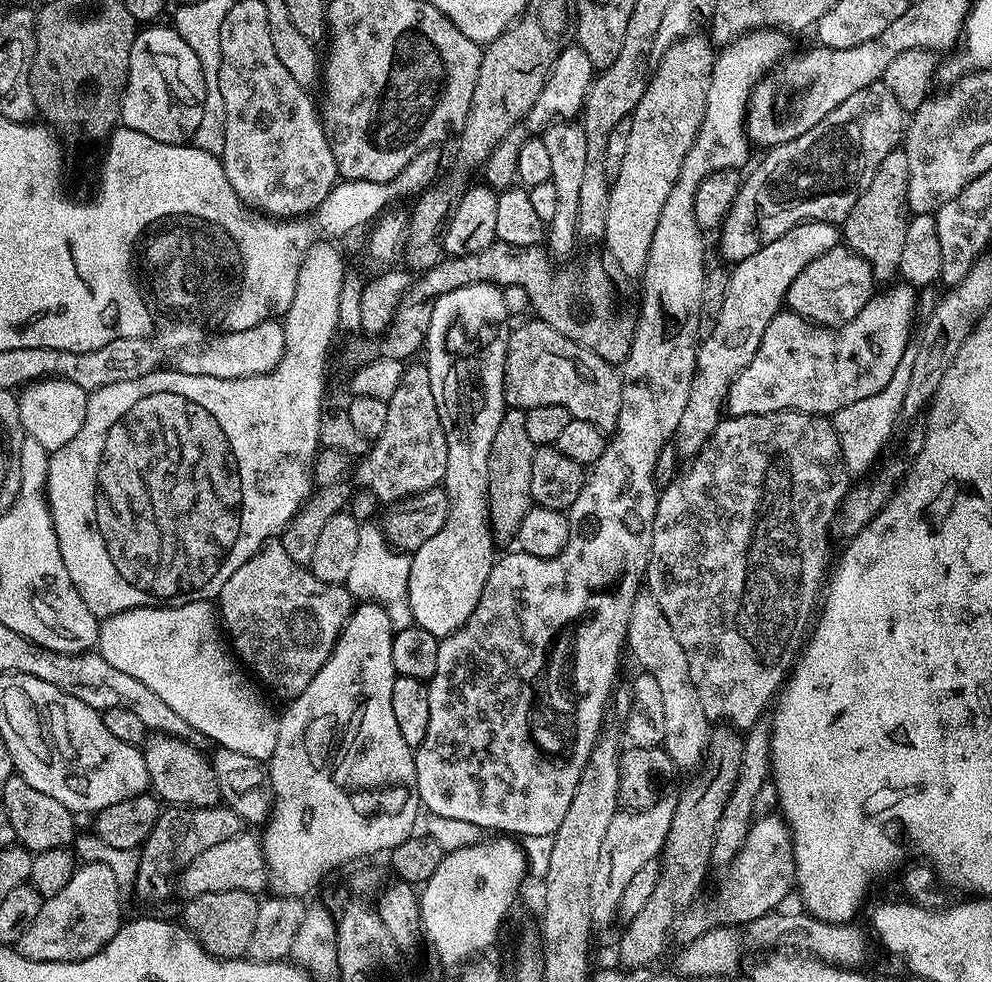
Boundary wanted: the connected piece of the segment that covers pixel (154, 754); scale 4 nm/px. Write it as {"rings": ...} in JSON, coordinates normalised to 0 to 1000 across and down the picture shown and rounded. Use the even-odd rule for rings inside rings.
{"rings":[[[153,747],[143,759],[152,805],[166,820],[179,823],[212,823],[223,818],[220,796],[211,771],[200,766],[195,757],[177,749]]]}

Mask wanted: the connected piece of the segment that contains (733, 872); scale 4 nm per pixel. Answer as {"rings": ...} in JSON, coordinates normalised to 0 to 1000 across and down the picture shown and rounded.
{"rings":[[[779,829],[767,835],[766,832],[759,834],[752,857],[727,892],[730,893],[722,904],[723,942],[751,943],[774,929],[783,928],[802,899],[798,847],[790,838],[789,831]]]}

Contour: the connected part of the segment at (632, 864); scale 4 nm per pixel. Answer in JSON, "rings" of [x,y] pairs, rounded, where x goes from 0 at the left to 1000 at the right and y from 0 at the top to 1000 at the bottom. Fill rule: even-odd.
{"rings":[[[666,813],[659,821],[648,823],[646,827],[622,826],[615,841],[611,841],[607,864],[603,866],[603,878],[599,878],[599,894],[595,894],[595,935],[602,946],[622,936],[627,910],[635,902],[639,890],[651,878],[662,875],[668,867],[680,824],[680,814]]]}

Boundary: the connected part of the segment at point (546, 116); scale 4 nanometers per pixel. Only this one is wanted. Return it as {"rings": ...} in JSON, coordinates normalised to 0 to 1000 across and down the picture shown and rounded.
{"rings":[[[584,47],[573,48],[566,48],[560,62],[556,64],[556,70],[552,73],[550,84],[546,88],[536,111],[532,113],[532,117],[528,119],[526,125],[519,126],[514,134],[504,143],[504,147],[494,156],[492,163],[486,168],[486,176],[488,175],[489,179],[487,182],[493,190],[499,193],[517,190],[520,183],[522,153],[530,142],[528,130],[532,136],[544,136],[555,126],[573,124],[586,117],[589,101],[593,98],[593,89],[596,88],[599,80],[599,70],[595,59],[591,59],[591,55]]]}

